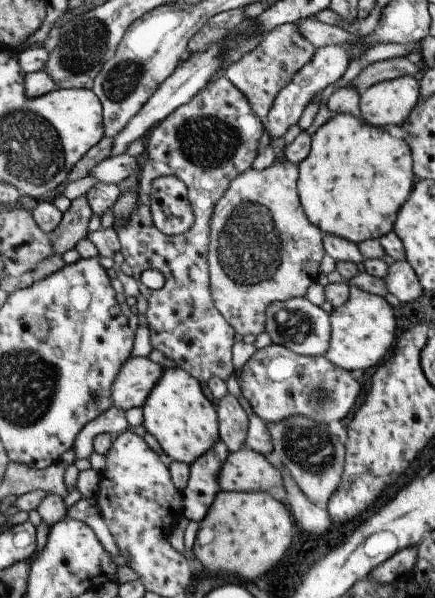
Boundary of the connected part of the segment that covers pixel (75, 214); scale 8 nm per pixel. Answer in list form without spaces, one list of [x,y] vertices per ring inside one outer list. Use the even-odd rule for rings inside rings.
[[[85,196],[70,200],[70,206],[62,213],[61,221],[48,235],[53,253],[61,255],[67,250],[73,250],[75,244],[86,237],[91,215],[92,211]]]

